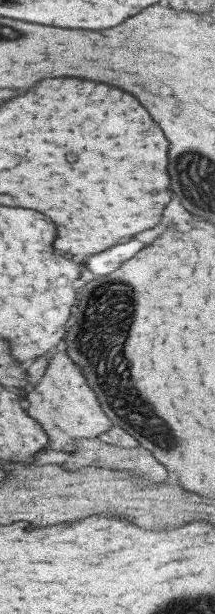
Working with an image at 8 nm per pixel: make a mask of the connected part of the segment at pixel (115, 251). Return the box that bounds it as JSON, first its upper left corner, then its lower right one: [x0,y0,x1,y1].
[85,239,144,275]

